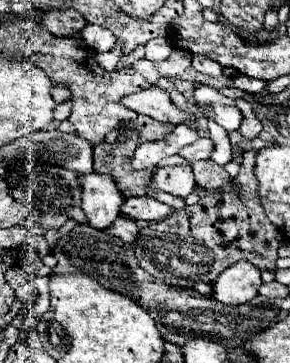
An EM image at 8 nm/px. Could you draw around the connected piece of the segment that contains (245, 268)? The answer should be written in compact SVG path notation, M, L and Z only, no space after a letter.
M240 260L226 268L212 286L212 296L228 306L246 304L258 296L258 288L262 286L260 270L254 264Z

